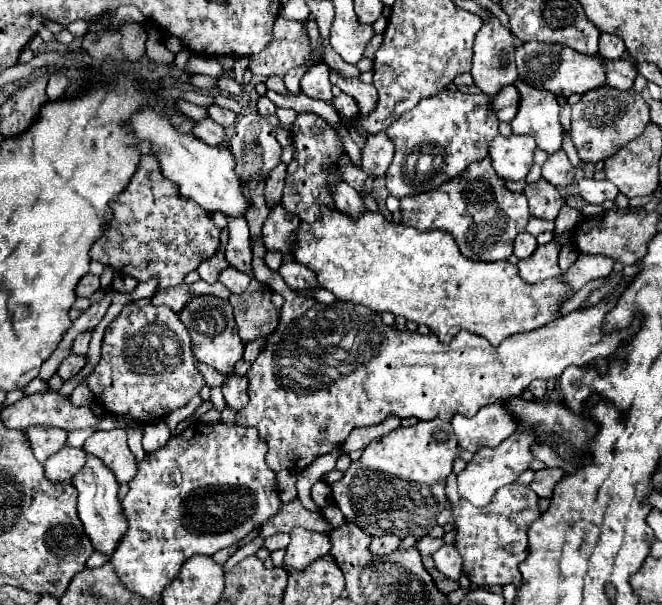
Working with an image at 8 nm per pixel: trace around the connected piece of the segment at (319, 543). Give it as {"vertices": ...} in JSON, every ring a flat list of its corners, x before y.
{"vertices":[[293,528,291,530,291,544,285,554,285,568,305,568,317,556,325,556,331,548,329,536,305,528]]}

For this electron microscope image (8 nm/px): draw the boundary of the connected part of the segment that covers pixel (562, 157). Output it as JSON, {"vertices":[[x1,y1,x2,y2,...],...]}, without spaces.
{"vertices":[[565,152,549,156,549,160,543,166,543,178,553,186,569,186,575,182,575,170]]}

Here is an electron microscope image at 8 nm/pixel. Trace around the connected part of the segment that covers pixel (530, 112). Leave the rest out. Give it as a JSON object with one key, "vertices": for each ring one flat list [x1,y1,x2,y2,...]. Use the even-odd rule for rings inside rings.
{"vertices":[[523,80,515,82,521,92,521,104,515,120,511,122,515,134,533,136,537,148,547,154,555,154,563,146,563,126,559,122,559,102,557,96,545,90,537,90]]}

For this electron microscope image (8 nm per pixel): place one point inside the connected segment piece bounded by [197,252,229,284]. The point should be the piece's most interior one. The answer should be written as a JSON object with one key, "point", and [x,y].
{"point":[209,271]}

